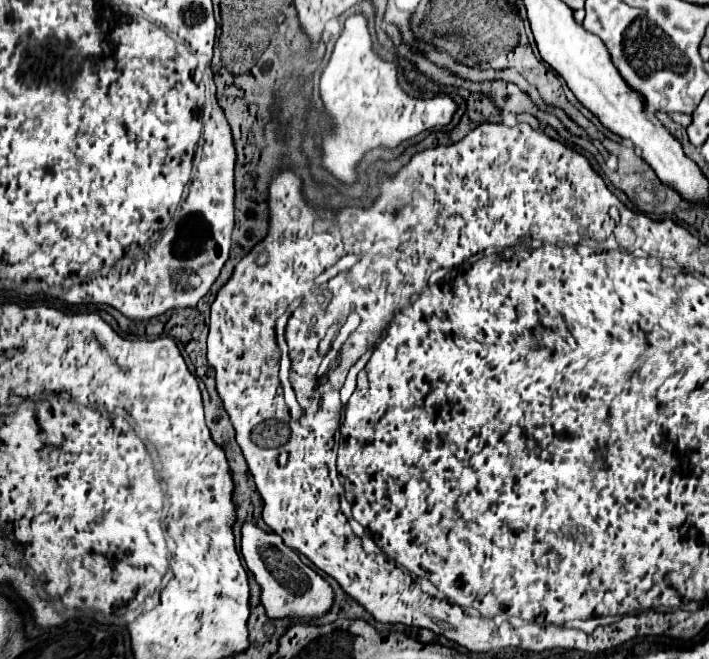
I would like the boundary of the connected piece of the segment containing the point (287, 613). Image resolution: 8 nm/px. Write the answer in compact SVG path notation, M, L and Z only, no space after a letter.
M250 522L242 524L240 534L242 556L248 568L254 572L260 586L260 600L270 618L316 618L332 608L334 592L328 582L316 570L306 566L292 548L284 546L284 540L278 534L266 532Z

